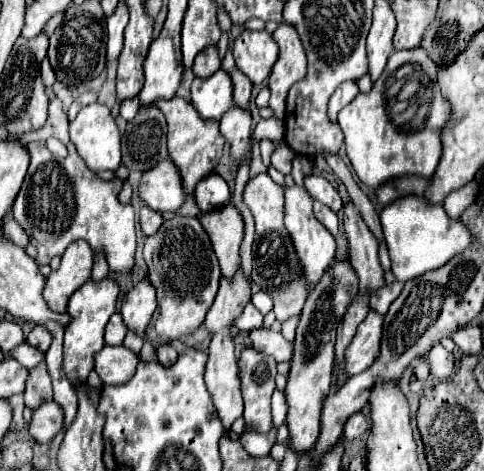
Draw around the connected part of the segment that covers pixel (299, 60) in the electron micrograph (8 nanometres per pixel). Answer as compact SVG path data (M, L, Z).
M287 23L277 25L273 39L279 45L279 59L269 75L269 89L271 89L269 107L273 109L275 119L283 119L287 91L291 89L293 83L305 77L307 59L305 59L305 51L295 27Z

